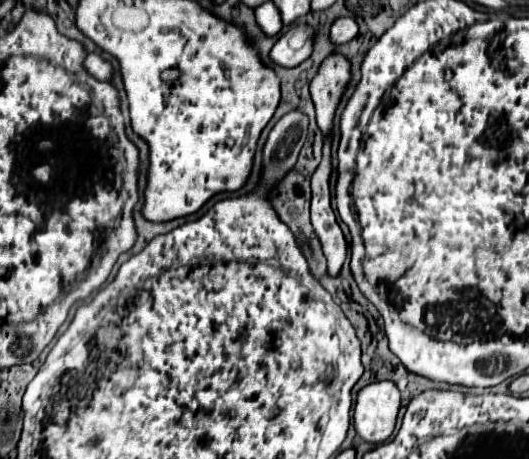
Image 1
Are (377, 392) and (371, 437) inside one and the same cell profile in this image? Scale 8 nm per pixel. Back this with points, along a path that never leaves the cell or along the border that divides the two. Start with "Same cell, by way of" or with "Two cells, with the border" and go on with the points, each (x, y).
Same cell, by way of (368, 437)

